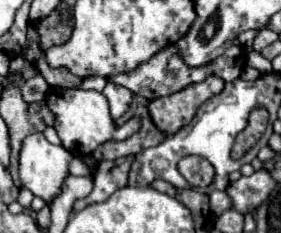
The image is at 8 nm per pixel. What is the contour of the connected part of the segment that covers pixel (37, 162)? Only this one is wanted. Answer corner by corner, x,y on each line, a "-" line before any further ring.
32,133
20,149
20,181
36,197
50,203
58,193
72,155
62,145
52,145
44,133

